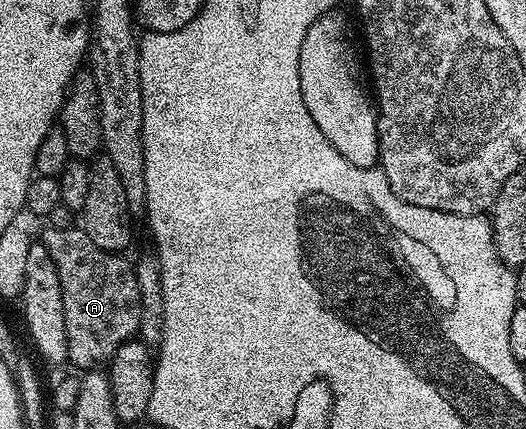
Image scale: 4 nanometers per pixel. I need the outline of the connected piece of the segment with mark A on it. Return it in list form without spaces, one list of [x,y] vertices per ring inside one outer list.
[[[44,228],[43,242],[47,253],[51,253],[51,261],[55,261],[55,269],[59,269],[59,285],[63,289],[63,317],[67,325],[68,362],[80,369],[97,369],[108,364],[114,353],[134,338],[141,330],[141,306],[139,305],[139,281],[132,262],[128,263],[124,254],[116,251],[104,251],[87,237],[80,229],[68,231]]]

